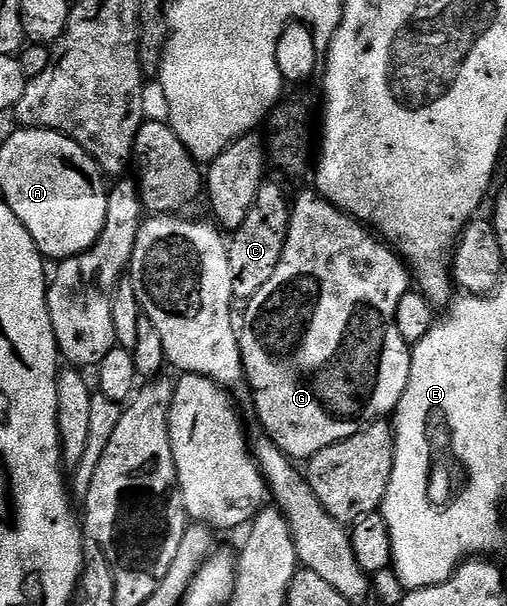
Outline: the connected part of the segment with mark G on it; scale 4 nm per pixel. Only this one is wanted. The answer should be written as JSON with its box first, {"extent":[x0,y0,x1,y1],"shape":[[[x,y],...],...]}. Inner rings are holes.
{"extent":[237,190,412,461],"shape":[[[313,190],[310,191],[304,192],[298,200],[293,200],[280,265],[276,265],[276,273],[272,273],[272,277],[260,289],[260,293],[245,300],[246,312],[243,315],[241,312],[240,326],[237,328],[244,379],[248,387],[250,383],[251,389],[254,390],[254,407],[258,410],[259,421],[262,422],[261,430],[294,461],[308,461],[313,455],[320,453],[320,449],[352,437],[352,433],[364,429],[369,423],[393,416],[408,385],[412,350],[411,344],[406,343],[404,337],[400,337],[400,329],[396,329],[396,305],[400,305],[400,297],[404,297],[404,293],[412,287],[412,275],[407,264],[385,242],[375,238],[357,219],[347,215],[345,211],[338,210],[333,203],[319,197]]]}

